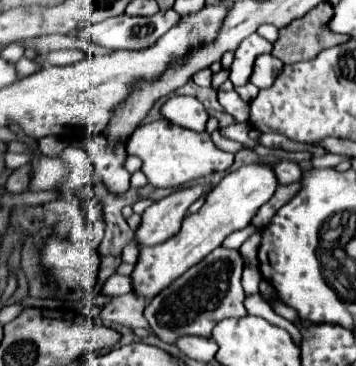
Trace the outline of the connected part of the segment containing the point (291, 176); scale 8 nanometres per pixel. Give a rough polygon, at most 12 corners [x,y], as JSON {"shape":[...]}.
{"shape":[[279,160],[273,166],[279,184],[297,182],[301,168]]}

